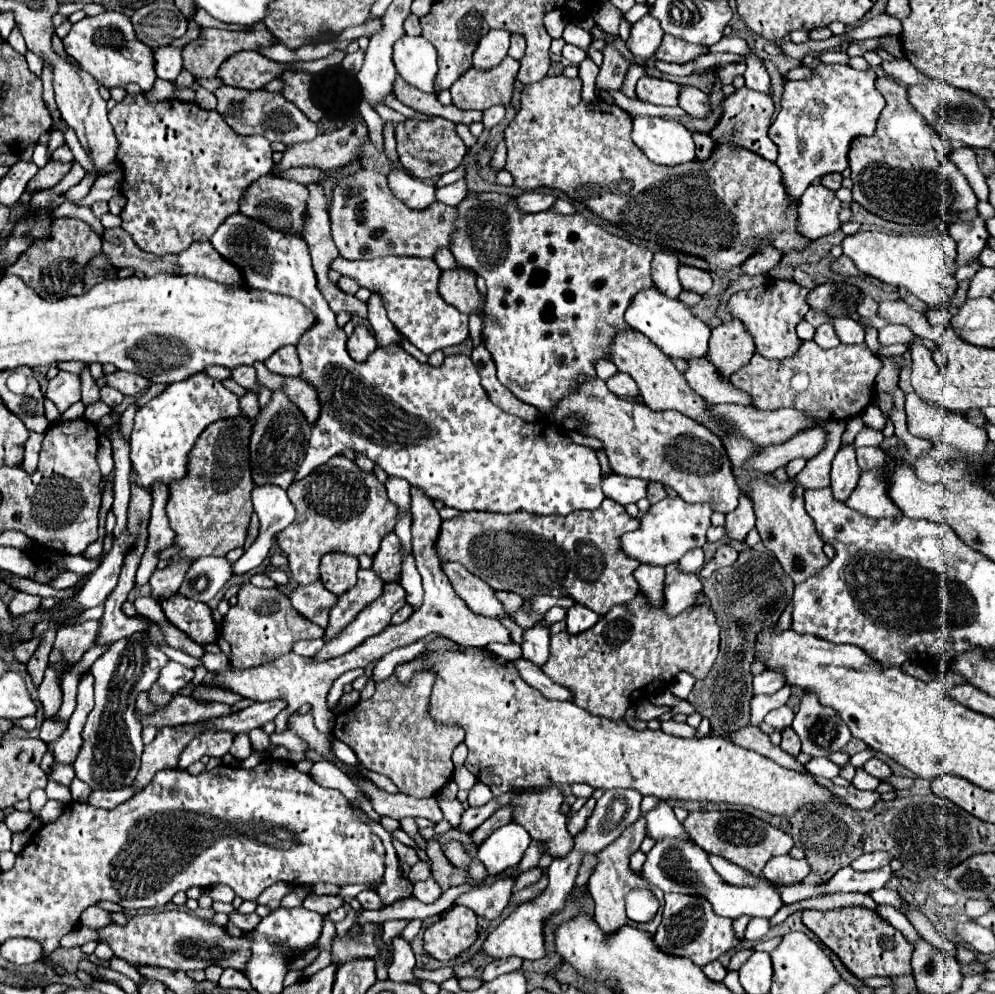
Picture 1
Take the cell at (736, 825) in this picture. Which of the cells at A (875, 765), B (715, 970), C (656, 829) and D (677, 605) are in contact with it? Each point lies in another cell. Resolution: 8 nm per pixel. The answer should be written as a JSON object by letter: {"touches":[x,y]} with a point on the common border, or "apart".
{"A":"apart","B":"apart","C":{"touches":[688,832]},"D":"apart"}

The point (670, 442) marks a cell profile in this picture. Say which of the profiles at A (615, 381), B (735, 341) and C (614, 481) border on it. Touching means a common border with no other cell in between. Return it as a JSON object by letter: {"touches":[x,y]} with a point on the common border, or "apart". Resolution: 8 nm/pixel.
{"A":{"touches":[619,395]},"B":"apart","C":{"touches":[630,476]}}

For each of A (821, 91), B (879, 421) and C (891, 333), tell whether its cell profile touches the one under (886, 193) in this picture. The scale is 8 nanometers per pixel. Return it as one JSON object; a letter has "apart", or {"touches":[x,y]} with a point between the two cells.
{"A":{"touches":[875,125]},"B":"apart","C":"apart"}

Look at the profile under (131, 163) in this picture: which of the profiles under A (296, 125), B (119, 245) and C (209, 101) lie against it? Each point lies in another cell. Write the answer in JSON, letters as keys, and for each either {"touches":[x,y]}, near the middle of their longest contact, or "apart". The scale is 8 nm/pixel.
{"A":{"touches":[240,132]},"B":{"touches":[132,238]},"C":{"touches":[203,107]}}

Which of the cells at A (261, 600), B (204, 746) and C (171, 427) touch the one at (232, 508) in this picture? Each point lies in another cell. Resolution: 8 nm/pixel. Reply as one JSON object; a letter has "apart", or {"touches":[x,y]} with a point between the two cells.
{"A":"apart","B":"apart","C":{"touches":[196,440]}}

